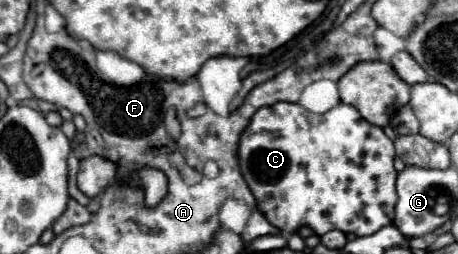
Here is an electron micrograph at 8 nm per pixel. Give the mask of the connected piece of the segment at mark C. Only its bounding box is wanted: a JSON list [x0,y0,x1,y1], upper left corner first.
[237,103,397,237]

